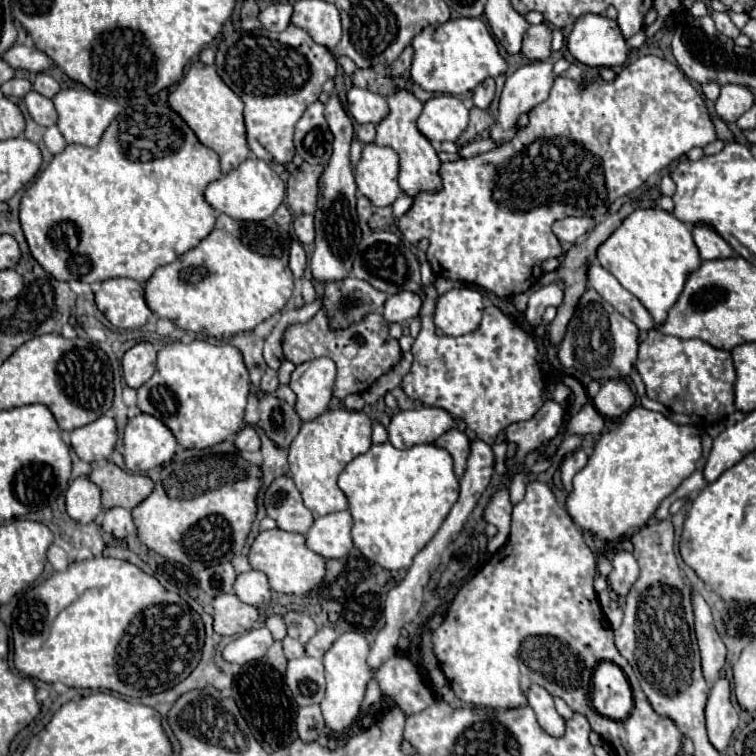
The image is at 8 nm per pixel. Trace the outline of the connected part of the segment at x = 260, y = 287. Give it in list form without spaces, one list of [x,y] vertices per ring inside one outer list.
[[[221,213],[217,215],[215,229],[197,247],[153,273],[153,277],[145,283],[145,301],[157,317],[173,321],[179,329],[209,333],[209,337],[229,341],[233,335],[251,331],[261,321],[273,317],[291,297],[293,275],[287,267],[289,241],[289,233],[281,229],[273,219],[235,221]]]

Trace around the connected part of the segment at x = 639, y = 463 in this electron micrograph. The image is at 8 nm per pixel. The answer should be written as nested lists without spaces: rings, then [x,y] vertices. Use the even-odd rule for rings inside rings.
[[[633,407],[611,433],[603,433],[595,443],[595,451],[589,463],[573,477],[573,493],[567,497],[567,513],[585,531],[593,531],[599,541],[615,541],[643,527],[655,513],[659,503],[671,495],[683,479],[687,479],[697,461],[701,459],[701,429],[695,425],[677,425],[663,413],[649,411],[645,407]]]

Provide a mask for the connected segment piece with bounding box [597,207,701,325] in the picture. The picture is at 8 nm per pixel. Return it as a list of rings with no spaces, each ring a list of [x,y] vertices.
[[[637,207],[627,215],[615,233],[611,233],[611,237],[597,249],[597,261],[645,305],[655,325],[665,321],[667,311],[683,291],[687,275],[701,265],[691,227],[681,223],[669,211],[655,207]]]

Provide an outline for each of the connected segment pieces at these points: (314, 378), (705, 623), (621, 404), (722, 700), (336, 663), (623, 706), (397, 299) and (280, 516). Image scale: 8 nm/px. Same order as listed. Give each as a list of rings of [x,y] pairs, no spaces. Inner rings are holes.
[[[319,357],[297,365],[297,369],[291,373],[289,387],[297,395],[295,411],[303,421],[311,421],[327,411],[333,381],[335,363],[329,357]]]
[[[693,593],[693,609],[695,609],[695,635],[701,651],[703,675],[707,675],[707,679],[715,679],[713,675],[719,675],[725,665],[727,649],[713,625],[711,609],[699,593]]]
[[[611,379],[603,383],[593,399],[593,405],[605,419],[617,419],[633,405],[633,401],[635,395],[631,393],[629,383],[623,379]]]
[[[727,677],[717,679],[709,691],[709,699],[705,705],[709,741],[713,743],[713,747],[717,751],[727,749],[727,745],[733,739],[733,733],[739,725],[737,711],[731,705],[731,685],[733,683]]]
[[[343,633],[335,639],[331,649],[325,653],[325,679],[327,679],[327,693],[321,701],[321,713],[327,727],[333,733],[345,733],[353,719],[359,715],[359,705],[363,701],[367,683],[371,681],[373,673],[367,665],[369,643],[361,633]]]
[[[601,661],[591,681],[591,705],[609,719],[625,719],[633,711],[633,693],[625,673],[611,661]]]
[[[401,291],[391,295],[383,305],[383,317],[387,323],[403,323],[415,317],[421,309],[421,299],[413,291]]]
[[[289,475],[273,479],[267,487],[263,505],[267,517],[277,521],[277,527],[289,533],[307,533],[313,523],[313,513],[303,505],[303,499]]]

